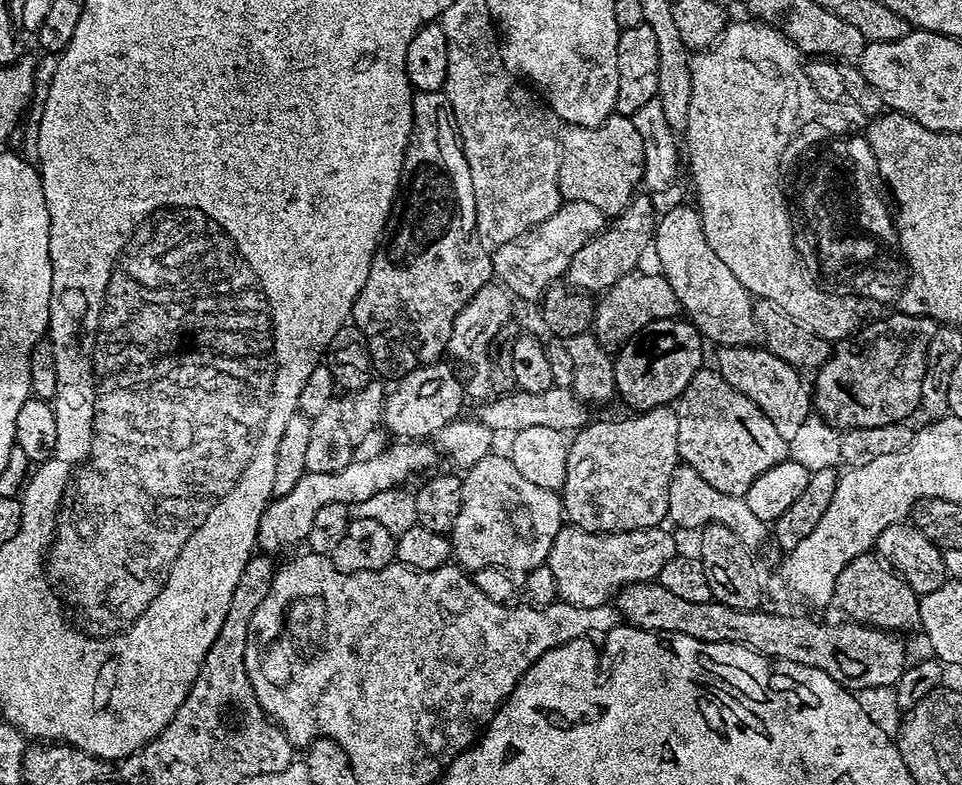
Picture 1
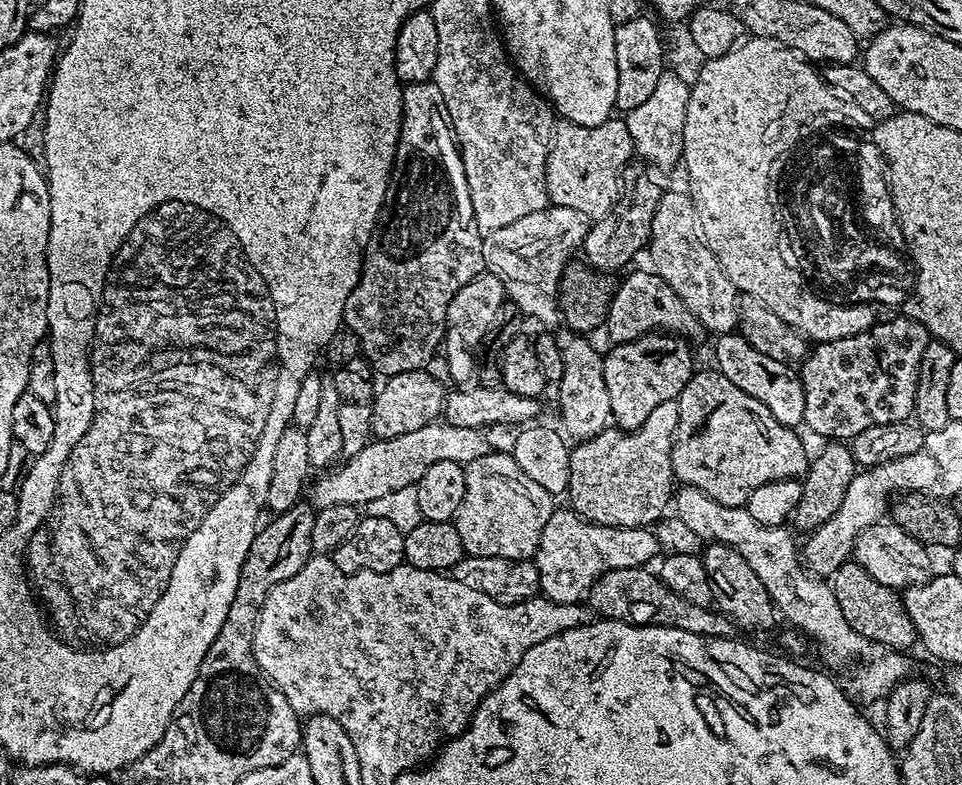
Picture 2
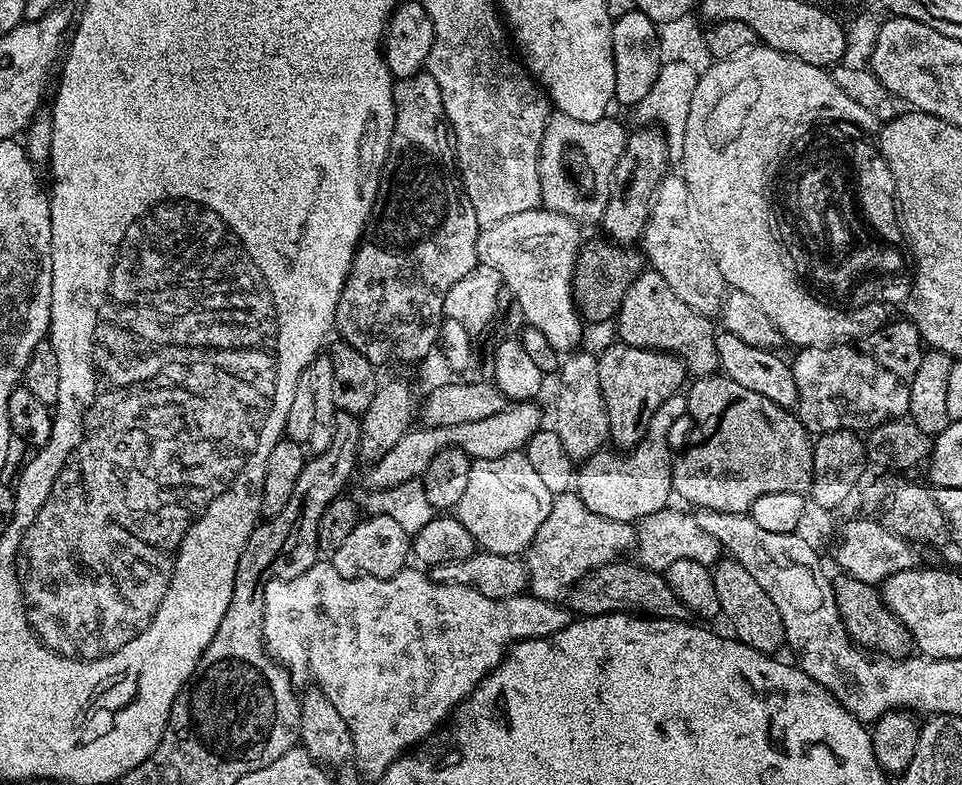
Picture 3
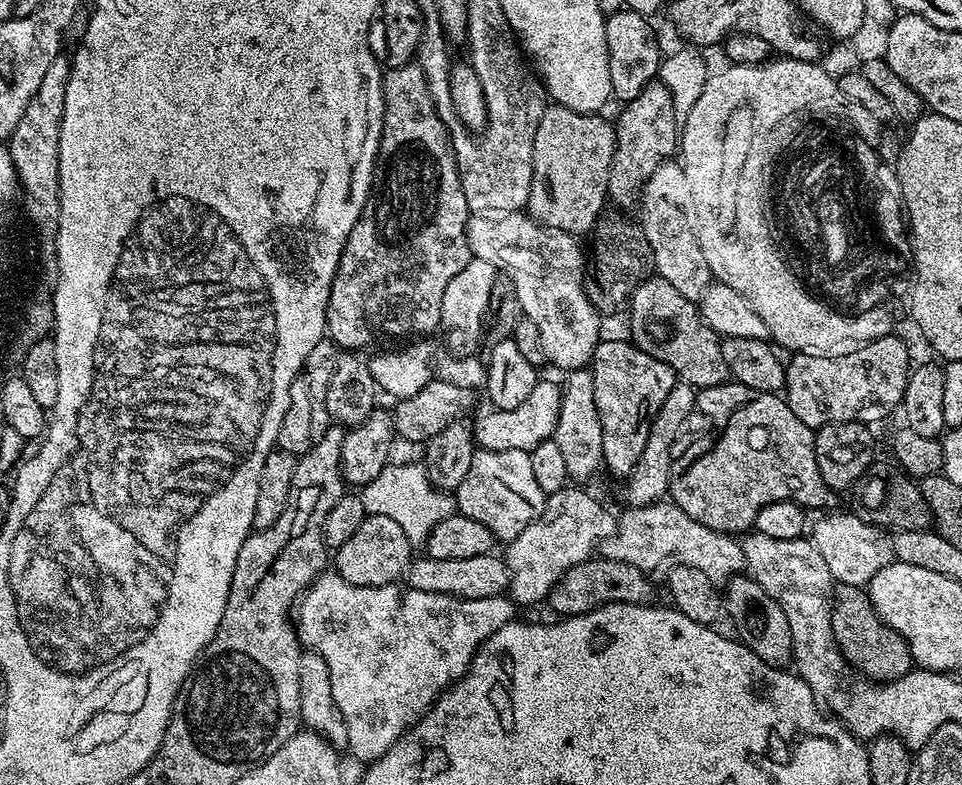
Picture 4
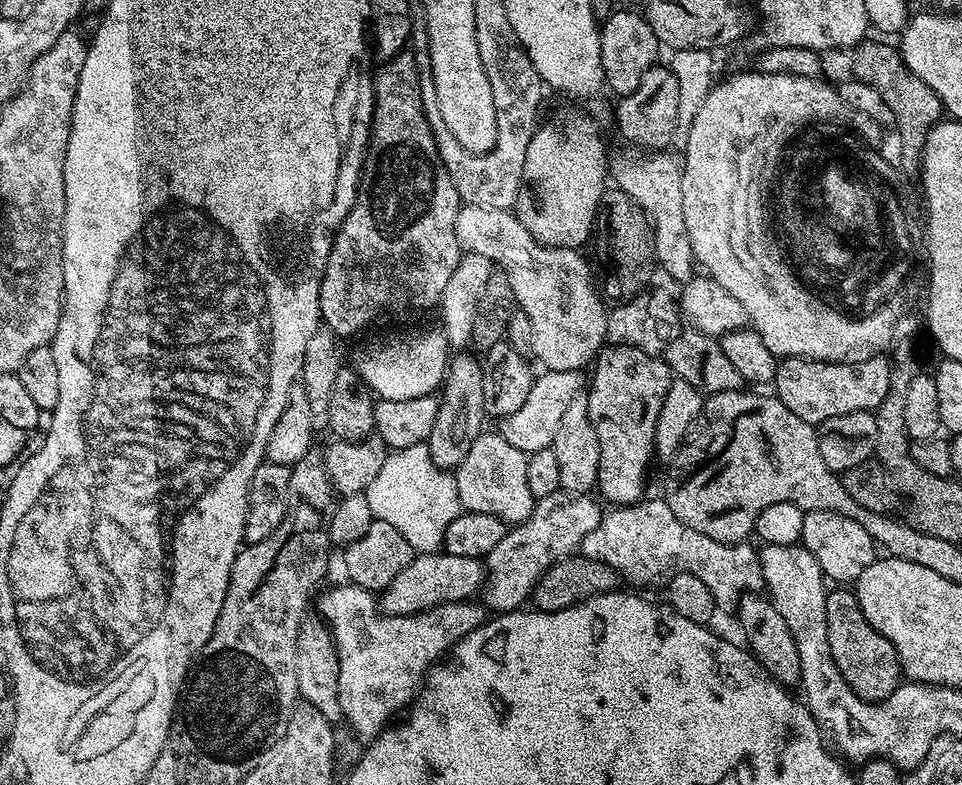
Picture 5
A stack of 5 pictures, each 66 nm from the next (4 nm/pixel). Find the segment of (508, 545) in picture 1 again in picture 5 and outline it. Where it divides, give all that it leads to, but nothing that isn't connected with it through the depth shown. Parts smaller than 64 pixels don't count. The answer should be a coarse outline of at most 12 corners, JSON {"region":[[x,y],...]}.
{"region":[[485,430],[454,470],[463,511],[509,526],[537,498],[529,457]]}

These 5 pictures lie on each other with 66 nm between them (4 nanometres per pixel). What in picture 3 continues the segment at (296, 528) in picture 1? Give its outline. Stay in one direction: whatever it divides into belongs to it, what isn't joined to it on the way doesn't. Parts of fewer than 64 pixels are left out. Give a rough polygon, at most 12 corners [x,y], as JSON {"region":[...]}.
{"region":[[536,402],[445,428],[413,427],[368,472],[369,489],[423,477],[434,454],[473,460],[524,450]]}

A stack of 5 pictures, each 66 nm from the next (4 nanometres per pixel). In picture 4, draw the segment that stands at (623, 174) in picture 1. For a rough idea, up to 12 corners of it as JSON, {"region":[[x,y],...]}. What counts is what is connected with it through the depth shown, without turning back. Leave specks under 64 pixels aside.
{"region":[[549,103],[527,215],[580,238],[608,200],[613,121]]}

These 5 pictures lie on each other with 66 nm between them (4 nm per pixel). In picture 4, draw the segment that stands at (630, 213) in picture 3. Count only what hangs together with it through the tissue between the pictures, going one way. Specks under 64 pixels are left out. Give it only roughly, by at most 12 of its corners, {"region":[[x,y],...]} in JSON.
{"region":[[653,82],[615,117],[608,200],[632,210],[678,152],[678,117]]}

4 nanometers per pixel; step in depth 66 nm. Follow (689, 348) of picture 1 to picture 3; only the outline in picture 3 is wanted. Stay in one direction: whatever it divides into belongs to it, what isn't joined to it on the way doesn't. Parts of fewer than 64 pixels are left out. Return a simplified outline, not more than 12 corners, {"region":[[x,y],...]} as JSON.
{"region":[[613,342],[598,382],[620,450],[648,435],[654,410],[685,387],[670,352]]}

